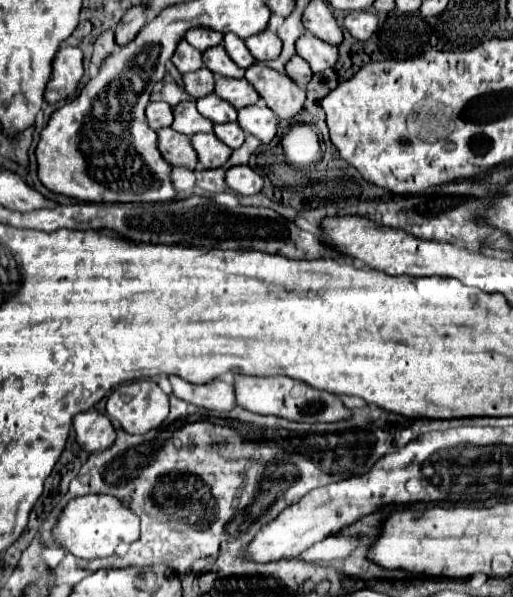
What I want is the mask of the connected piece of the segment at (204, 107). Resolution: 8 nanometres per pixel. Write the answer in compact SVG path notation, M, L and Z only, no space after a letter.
M207 94L197 100L197 110L211 122L237 122L237 110L217 94Z

